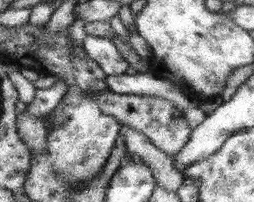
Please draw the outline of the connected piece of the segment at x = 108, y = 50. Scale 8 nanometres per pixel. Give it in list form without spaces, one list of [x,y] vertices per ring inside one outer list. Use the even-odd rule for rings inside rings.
[[[86,34],[82,48],[86,57],[95,61],[104,76],[120,75],[128,67],[128,62],[122,58],[117,45],[110,39]]]

